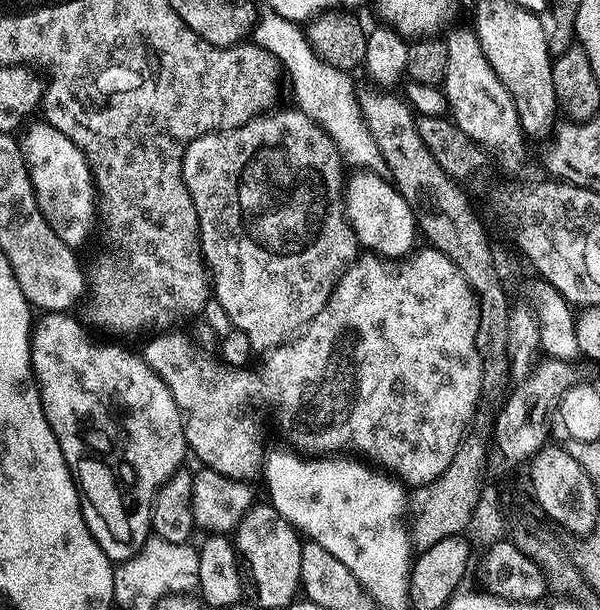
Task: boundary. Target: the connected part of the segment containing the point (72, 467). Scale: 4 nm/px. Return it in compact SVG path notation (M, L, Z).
M45 313L36 320L33 329L33 371L41 388L41 404L43 413L63 449L63 457L67 461L69 471L73 474L73 481L77 484L81 496L81 512L89 531L95 537L97 544L103 549L103 553L114 564L121 564L126 559L131 559L139 553L139 549L151 538L151 524L153 522L153 502L157 496L158 489L172 477L177 471L182 470L181 463L187 459L187 448L185 446L185 424L181 421L181 411L175 405L164 381L154 373L140 354L132 355L121 347L112 347L109 343L96 343L70 314L67 313Z

